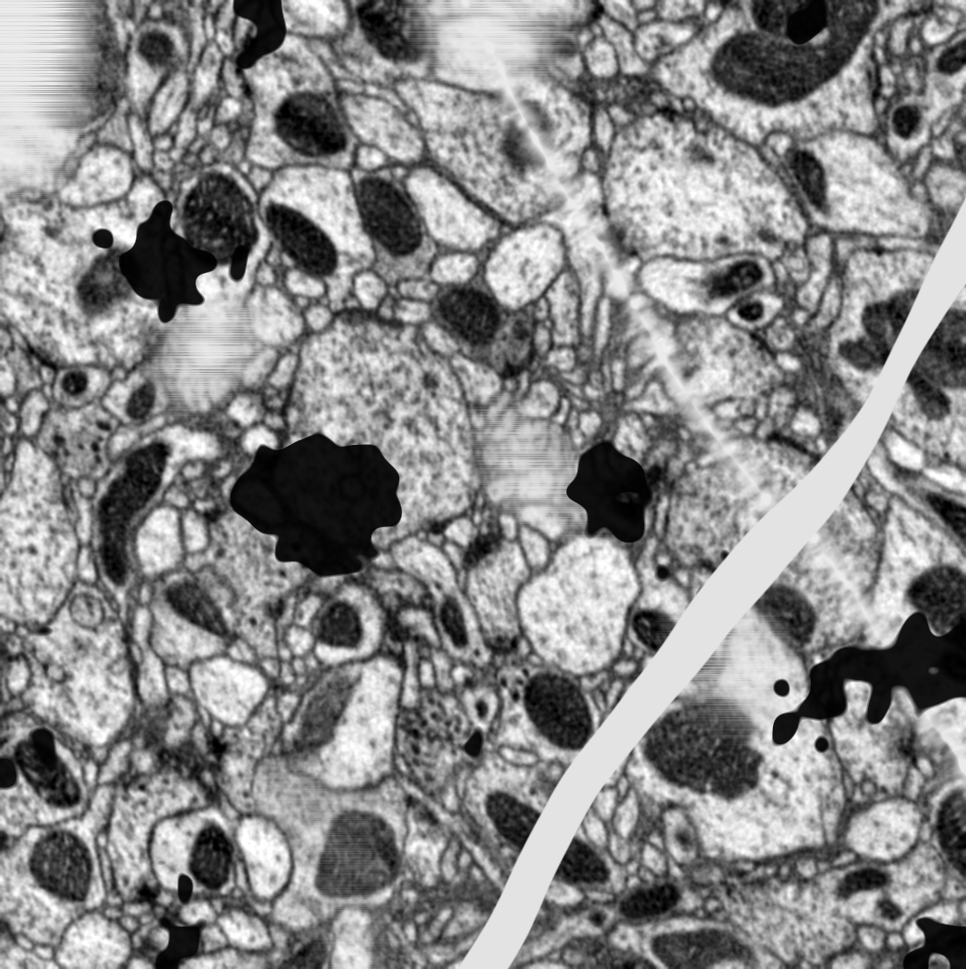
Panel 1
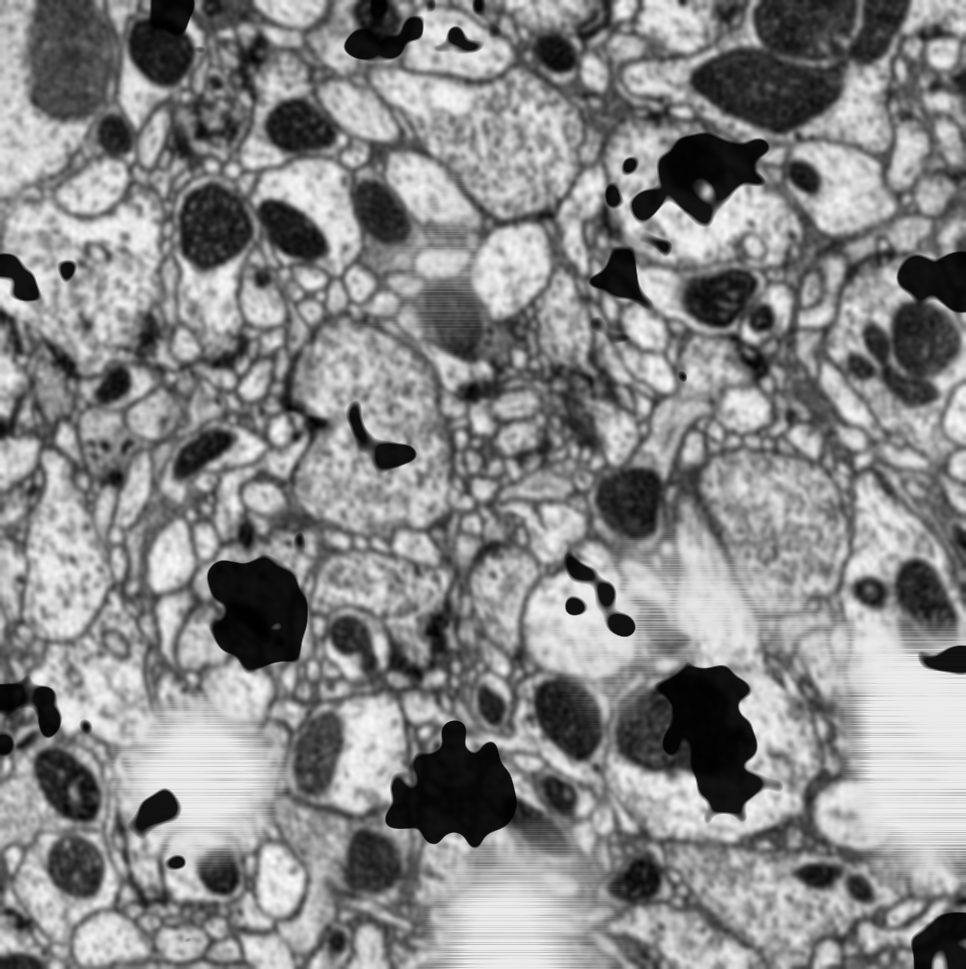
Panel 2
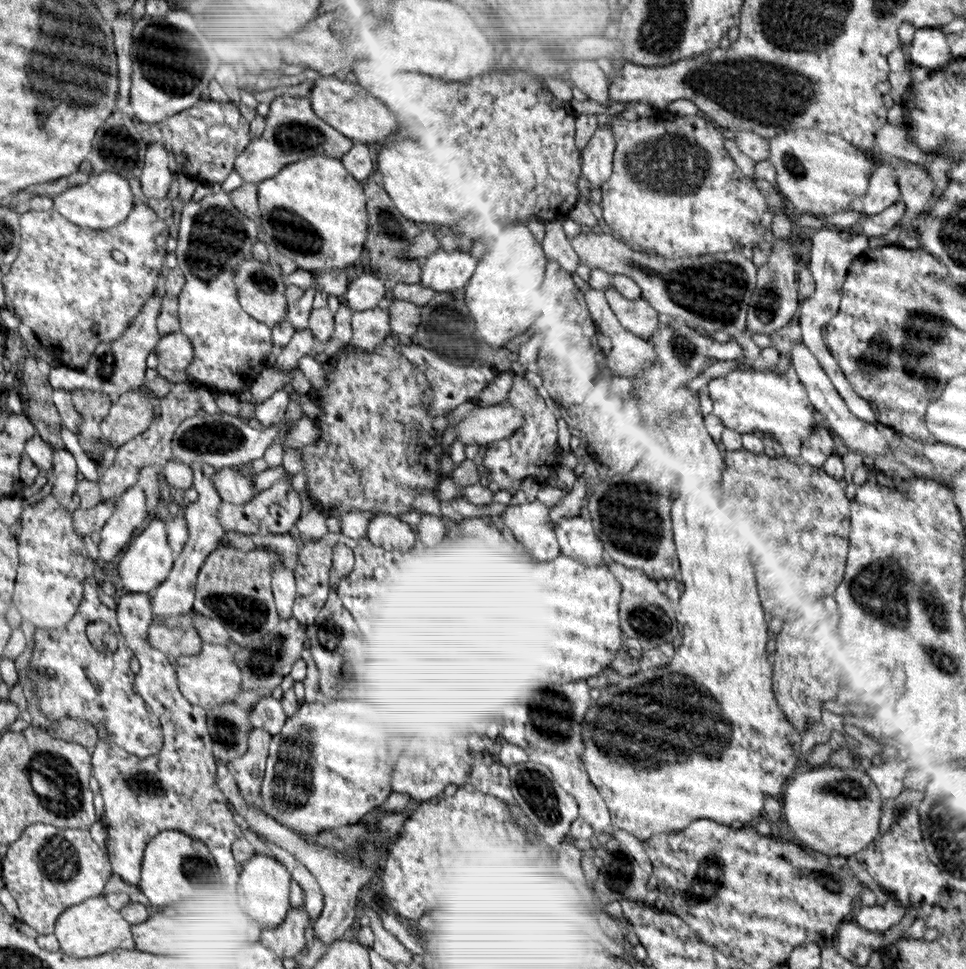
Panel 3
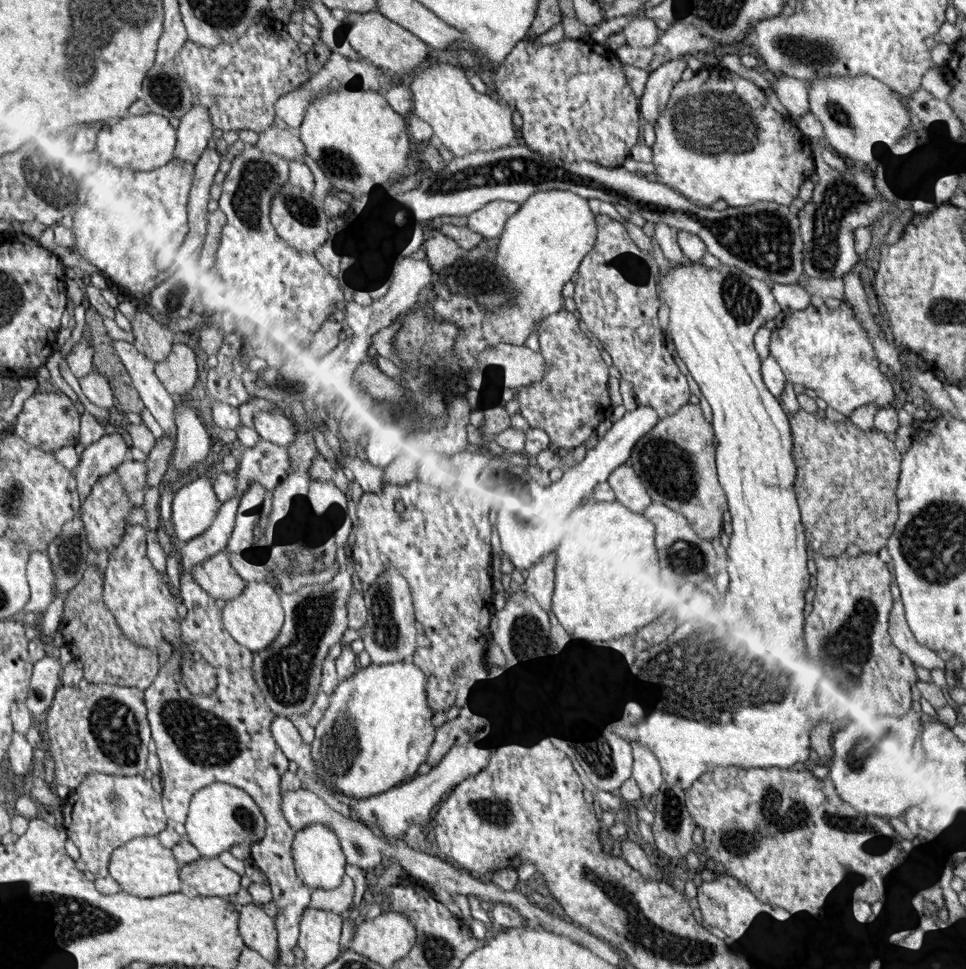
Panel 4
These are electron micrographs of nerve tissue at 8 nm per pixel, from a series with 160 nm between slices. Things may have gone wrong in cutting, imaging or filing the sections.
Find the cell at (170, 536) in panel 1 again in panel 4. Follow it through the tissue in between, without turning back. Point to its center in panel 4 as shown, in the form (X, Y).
(194, 509)

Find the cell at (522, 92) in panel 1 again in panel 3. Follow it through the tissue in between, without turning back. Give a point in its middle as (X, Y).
(516, 145)

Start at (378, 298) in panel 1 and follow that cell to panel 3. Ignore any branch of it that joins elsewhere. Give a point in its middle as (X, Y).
(366, 292)

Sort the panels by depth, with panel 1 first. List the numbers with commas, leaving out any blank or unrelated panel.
1, 2, 3, 4

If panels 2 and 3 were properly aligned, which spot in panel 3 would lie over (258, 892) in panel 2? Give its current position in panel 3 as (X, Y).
(251, 892)

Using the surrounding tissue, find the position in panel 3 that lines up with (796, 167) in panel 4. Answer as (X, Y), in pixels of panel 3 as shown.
(732, 209)

